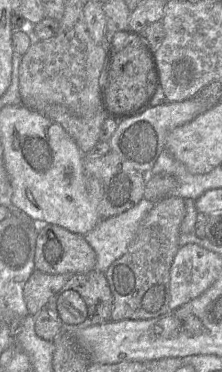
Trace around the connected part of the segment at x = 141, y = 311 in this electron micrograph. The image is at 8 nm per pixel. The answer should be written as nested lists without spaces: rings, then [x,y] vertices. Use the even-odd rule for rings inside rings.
[[[167,196],[156,201],[140,222],[126,253],[104,273],[113,295],[111,321],[148,320],[170,311],[170,268],[180,248],[180,225],[184,215],[183,198]]]

